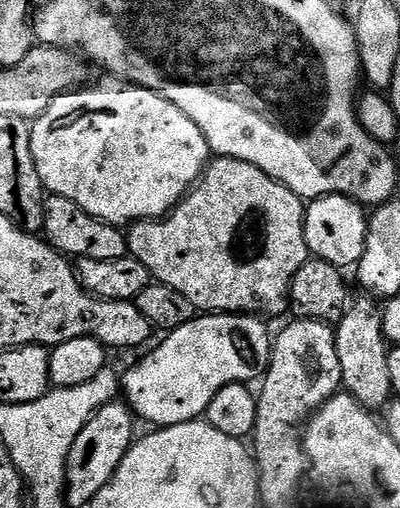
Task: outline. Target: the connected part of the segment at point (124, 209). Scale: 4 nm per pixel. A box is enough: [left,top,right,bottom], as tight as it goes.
[32,79,212,227]

